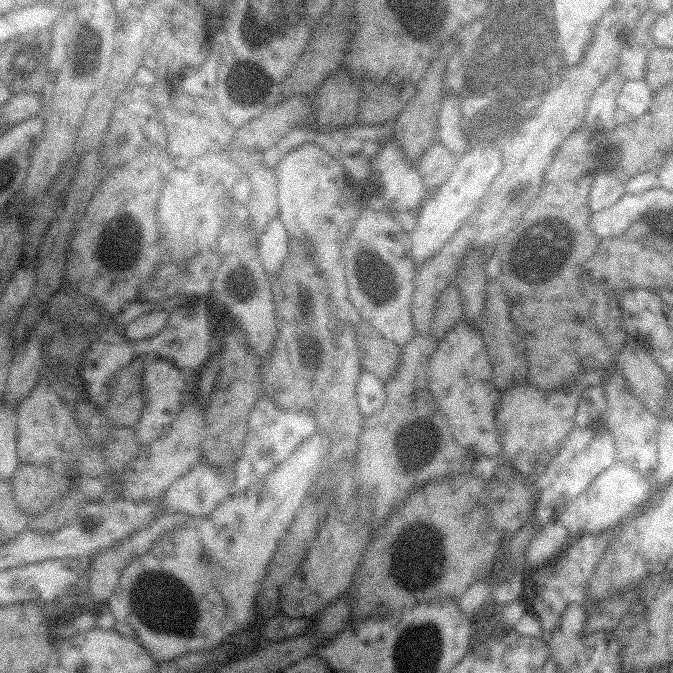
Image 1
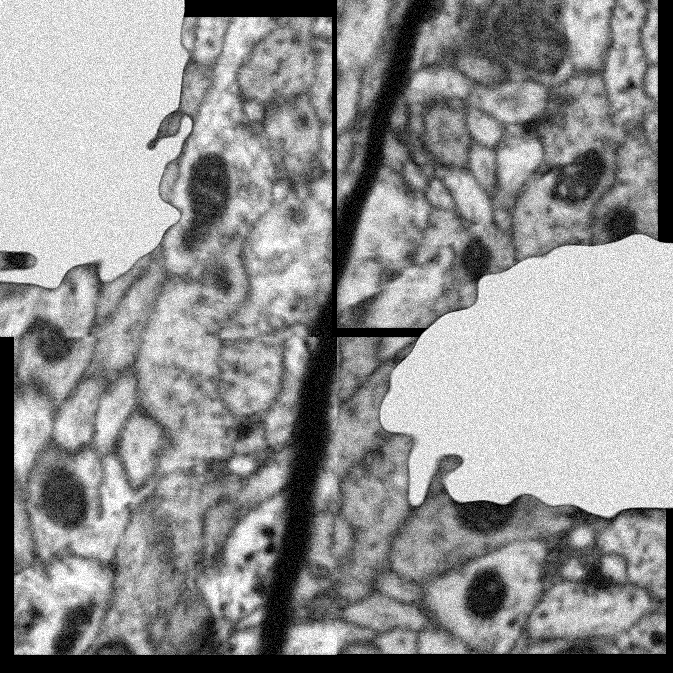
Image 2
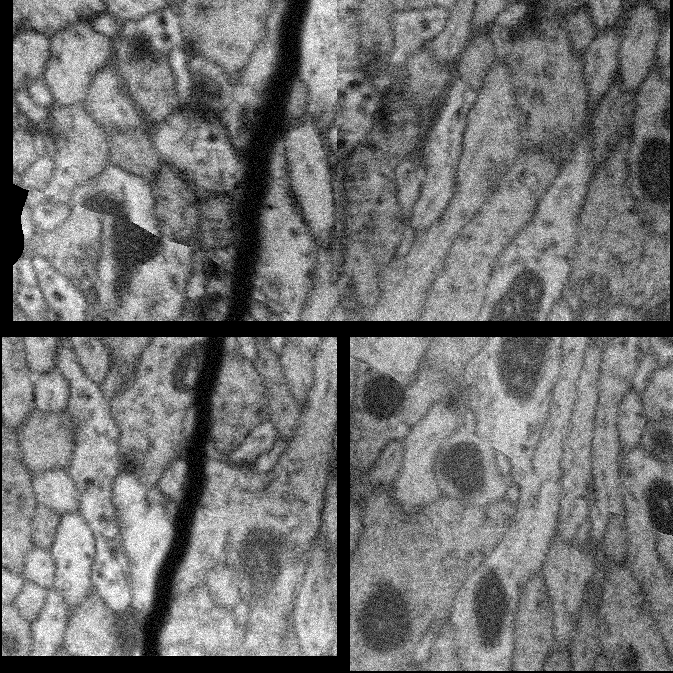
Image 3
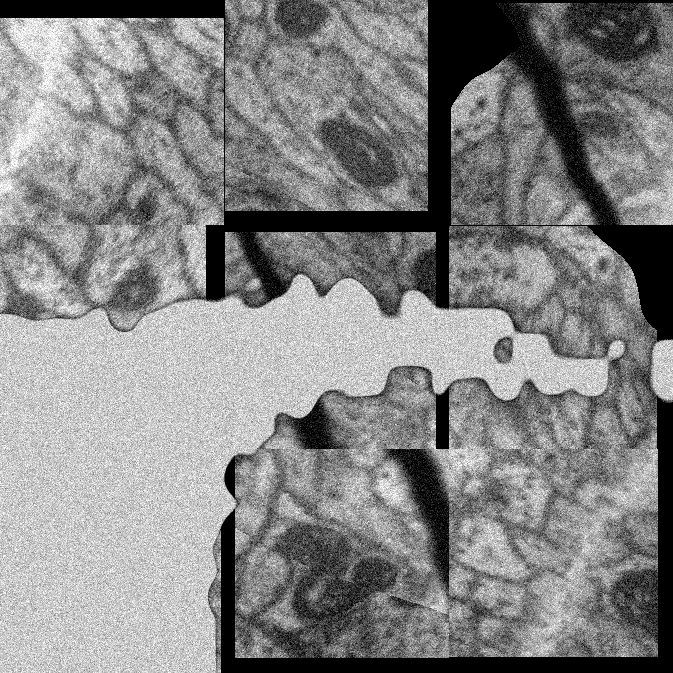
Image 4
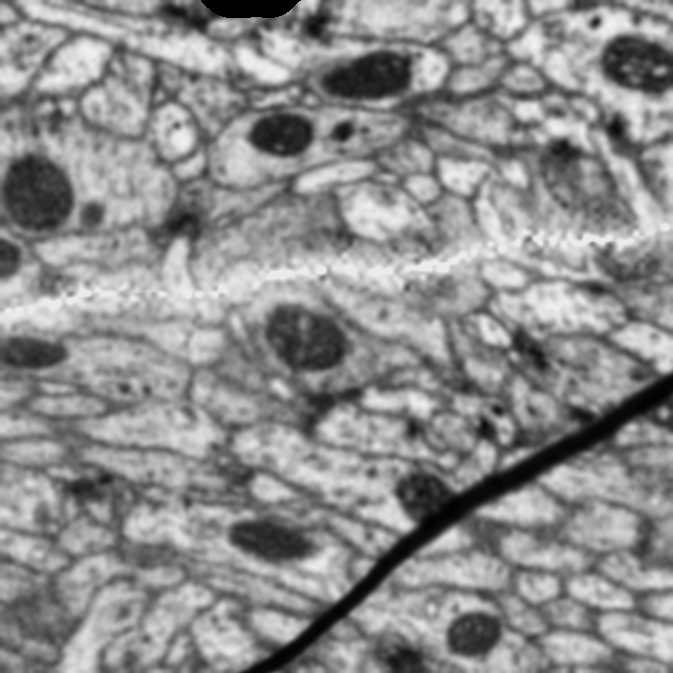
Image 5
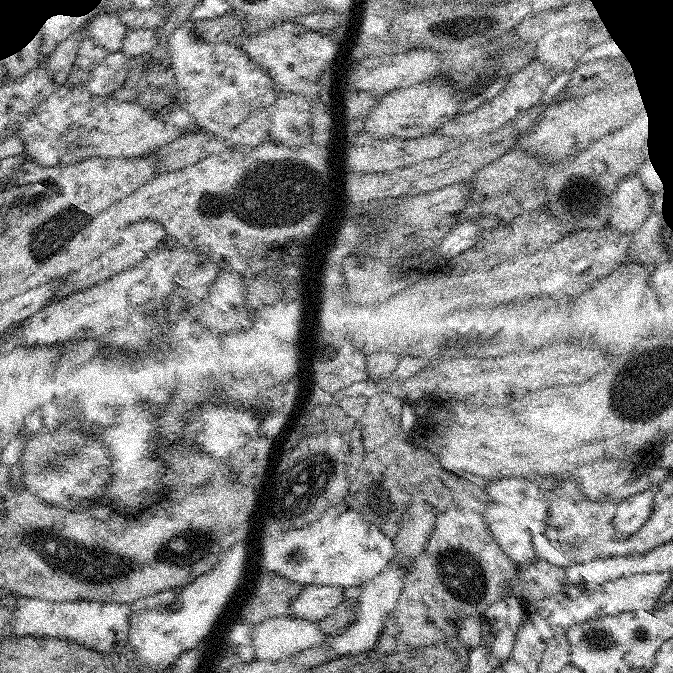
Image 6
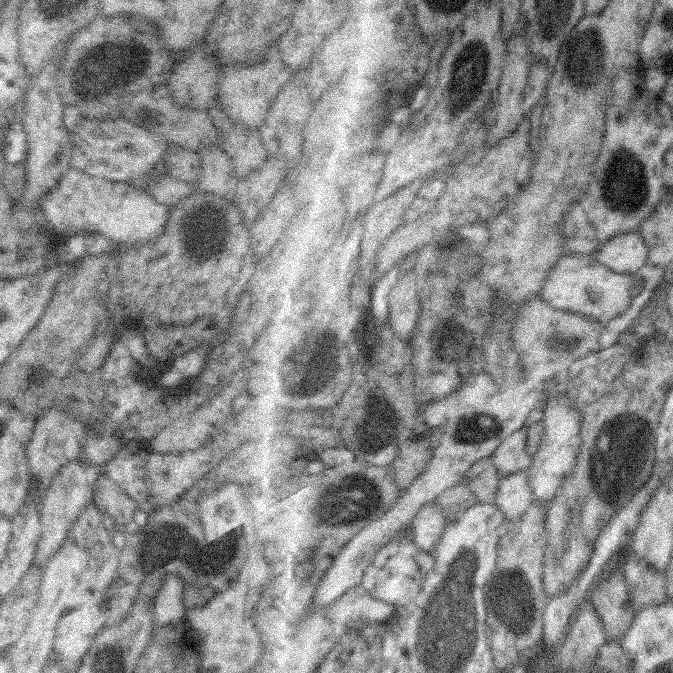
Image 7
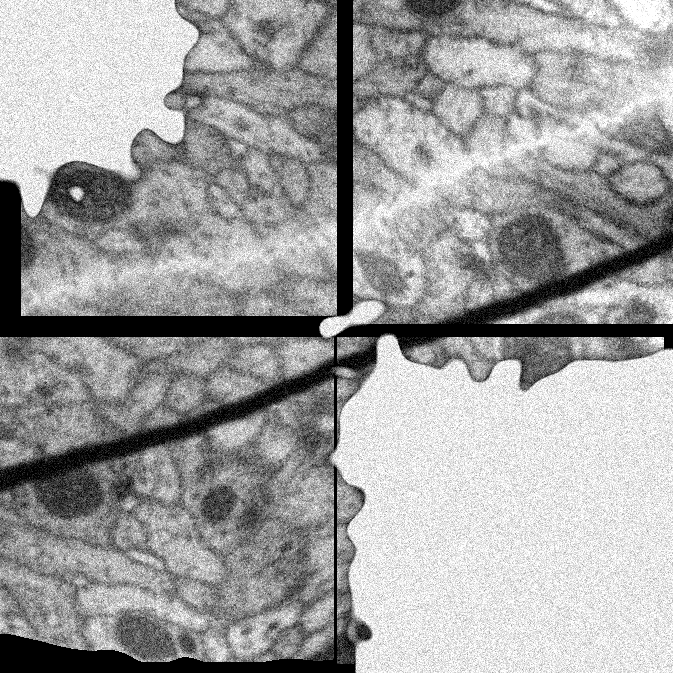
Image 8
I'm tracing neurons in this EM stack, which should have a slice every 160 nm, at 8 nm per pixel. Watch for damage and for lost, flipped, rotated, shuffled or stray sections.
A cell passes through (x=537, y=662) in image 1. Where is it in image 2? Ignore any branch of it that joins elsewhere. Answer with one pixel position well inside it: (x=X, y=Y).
(x=566, y=609)

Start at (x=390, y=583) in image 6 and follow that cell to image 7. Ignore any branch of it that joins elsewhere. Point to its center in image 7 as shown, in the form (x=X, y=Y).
(x=557, y=455)

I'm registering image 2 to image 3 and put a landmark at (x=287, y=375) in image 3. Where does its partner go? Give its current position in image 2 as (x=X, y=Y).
(x=413, y=174)

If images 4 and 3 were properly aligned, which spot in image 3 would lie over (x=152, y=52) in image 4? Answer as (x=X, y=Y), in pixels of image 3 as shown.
(x=654, y=36)

